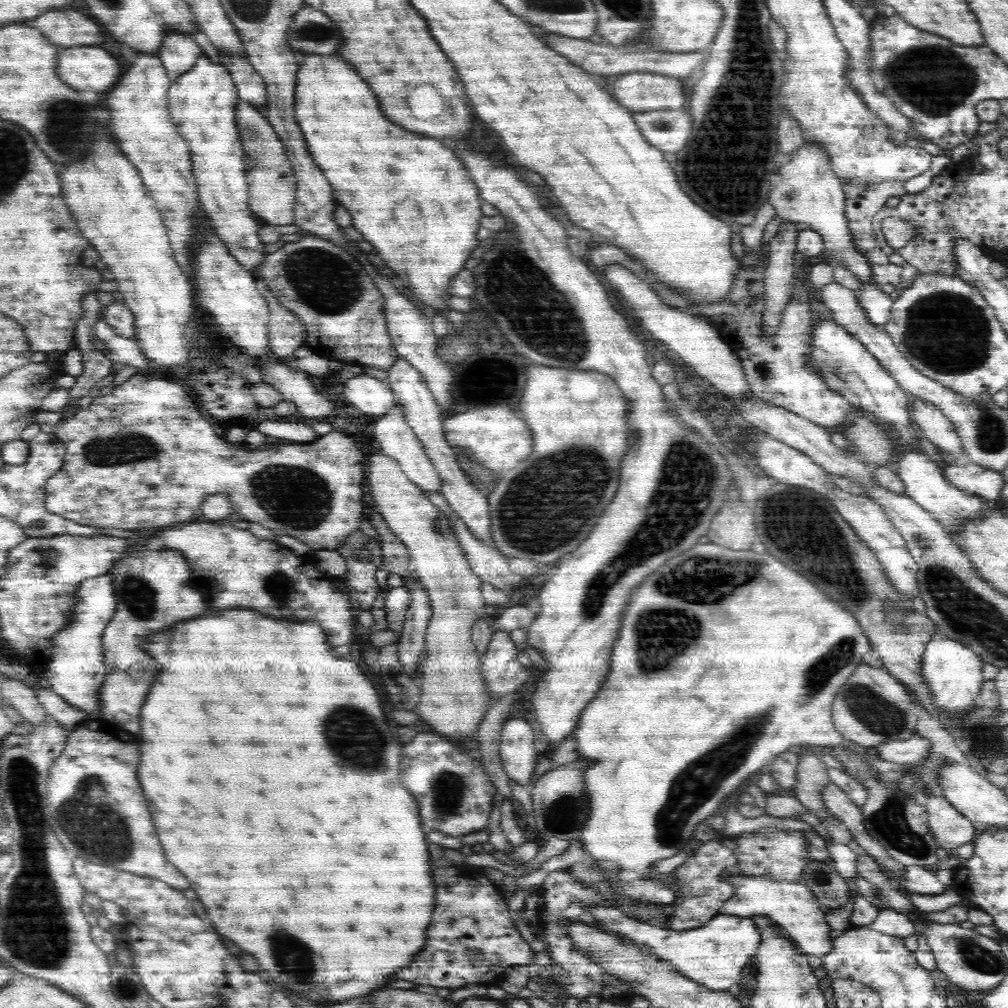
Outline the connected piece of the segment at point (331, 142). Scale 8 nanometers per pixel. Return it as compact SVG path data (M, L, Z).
M300 55L295 119L304 135L308 152L318 168L324 170L333 197L352 216L353 227L375 248L375 253L382 256L392 270L404 272L398 274L398 278L424 304L430 304L428 308L448 310L442 298L450 296L450 280L464 270L470 250L478 246L478 222L484 217L481 212L483 202L478 200L478 187L469 170L442 142L436 142L434 138L420 138L420 134L408 134L408 130L388 122L376 106L376 96L368 90L366 82L360 82L360 76L352 70L352 66L348 66L348 62L340 62L336 56Z

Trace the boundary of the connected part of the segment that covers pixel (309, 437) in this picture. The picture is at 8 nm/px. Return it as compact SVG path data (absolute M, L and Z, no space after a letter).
M282 418L256 424L254 428L262 434L273 436L276 440L283 442L306 443L314 442L320 438L310 424L304 424L304 422L286 422Z

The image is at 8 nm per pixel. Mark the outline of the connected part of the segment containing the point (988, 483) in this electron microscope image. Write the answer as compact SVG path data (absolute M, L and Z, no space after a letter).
M970 462L966 466L943 464L941 472L948 482L965 493L978 495L985 501L1003 499L1002 488L1006 482L1000 471Z

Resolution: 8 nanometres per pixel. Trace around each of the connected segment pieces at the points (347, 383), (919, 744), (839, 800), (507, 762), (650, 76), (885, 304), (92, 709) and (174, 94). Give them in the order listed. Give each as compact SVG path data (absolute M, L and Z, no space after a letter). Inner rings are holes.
M364 372L343 381L342 385L345 400L364 414L383 416L397 403L386 380L380 381Z
M916 734L909 740L888 740L878 744L882 762L913 765L921 763L932 752L932 744L924 737Z
M830 781L825 789L821 790L824 806L836 815L842 823L850 830L857 843L870 855L874 857L880 868L890 876L894 882L898 882L903 873L904 866L887 855L885 848L876 842L864 827L864 814L856 807L856 804L846 795L842 789Z
M510 718L508 722L502 725L500 758L509 778L522 786L534 781L534 768L536 768L540 756L534 747L534 740L536 740L534 735L532 726L522 718Z
M632 71L618 75L613 83L613 97L634 112L648 110L676 110L686 106L681 80L654 72Z
M805 141L792 152L790 160L779 168L768 202L782 221L803 222L808 229L820 234L823 239L823 256L833 256L834 260L841 262L860 280L862 286L855 291L860 306L866 311L867 319L872 324L885 328L894 296L880 289L872 278L871 265L858 251L858 247L852 243L848 220L845 218L843 185L831 169L830 155L823 150L822 142Z
M104 574L94 578L87 578L84 586L80 586L80 606L74 608L75 617L67 628L60 629L52 637L52 655L47 661L47 667L42 674L58 696L76 708L86 710L90 716L98 716L100 702L100 688L106 679L104 668L104 649L102 648L102 634L105 626L112 620L116 612L114 606L115 575Z
M202 54L190 70L171 81L167 103L173 124L189 142L200 205L207 212L212 229L237 262L256 276L267 255L263 251L265 244L259 238L258 219L248 205L246 158L236 127L239 99L228 69Z

